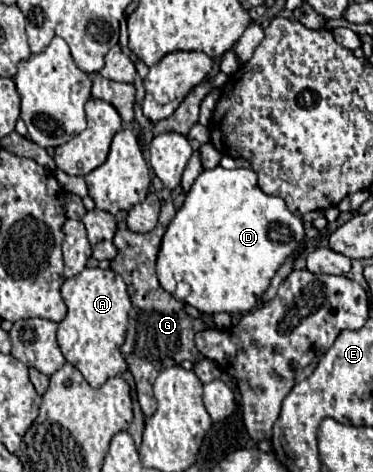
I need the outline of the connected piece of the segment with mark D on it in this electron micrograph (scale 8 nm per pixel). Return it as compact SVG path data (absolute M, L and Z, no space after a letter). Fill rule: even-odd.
M219 165L203 171L195 179L183 207L169 223L157 257L157 277L161 287L169 293L175 291L179 281L189 283L191 293L185 297L185 303L201 313L247 313L267 291L277 269L303 241L303 235L301 217L293 215L281 197L265 195L257 185L257 173L253 169L223 169Z

